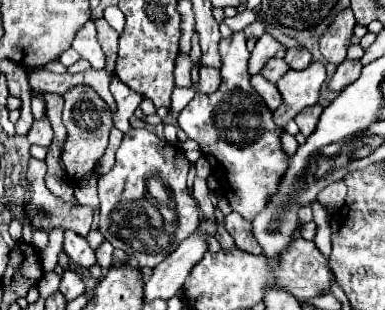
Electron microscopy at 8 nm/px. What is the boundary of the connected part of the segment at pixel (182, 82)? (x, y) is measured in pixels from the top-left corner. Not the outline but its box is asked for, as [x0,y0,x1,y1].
[175,53,199,87]

